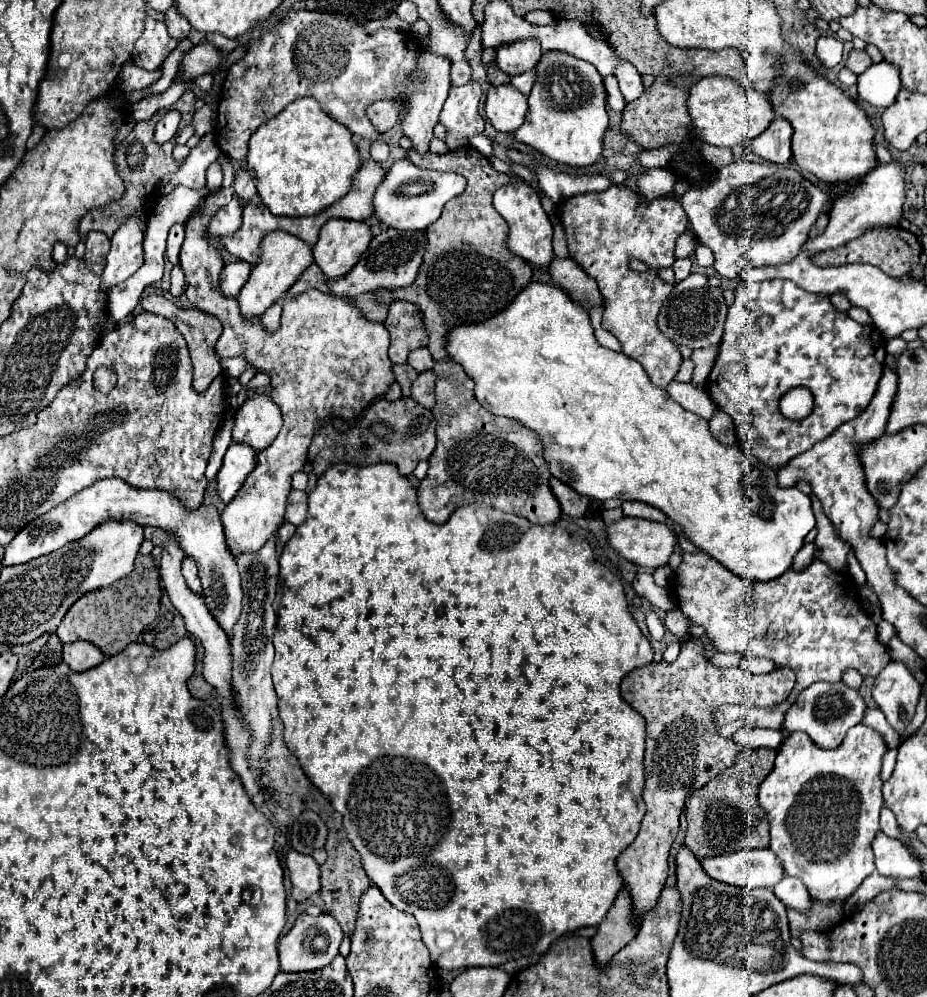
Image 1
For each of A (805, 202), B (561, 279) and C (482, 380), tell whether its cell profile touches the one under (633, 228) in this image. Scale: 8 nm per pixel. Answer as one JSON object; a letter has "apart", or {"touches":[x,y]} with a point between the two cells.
{"A":{"touches":[683,210]},"B":{"touches":[590,277]},"C":{"touches":[644,370]}}

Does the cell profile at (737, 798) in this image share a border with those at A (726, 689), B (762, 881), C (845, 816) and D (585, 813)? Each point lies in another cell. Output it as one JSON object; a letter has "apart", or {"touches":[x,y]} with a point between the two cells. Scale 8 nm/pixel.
{"A":{"touches":[711,779]},"B":{"touches":[734,851]},"C":{"touches":[760,804]},"D":"apart"}

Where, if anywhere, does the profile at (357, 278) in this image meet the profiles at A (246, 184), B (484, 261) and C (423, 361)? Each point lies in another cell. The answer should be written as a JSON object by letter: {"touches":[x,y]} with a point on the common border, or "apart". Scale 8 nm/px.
{"A":"apart","B":{"touches":[420,265]},"C":"apart"}

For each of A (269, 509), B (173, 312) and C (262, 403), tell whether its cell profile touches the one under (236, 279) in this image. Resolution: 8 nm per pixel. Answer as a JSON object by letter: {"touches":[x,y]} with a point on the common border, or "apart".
{"A":{"touches":[218,284]},"B":"apart","C":"apart"}

